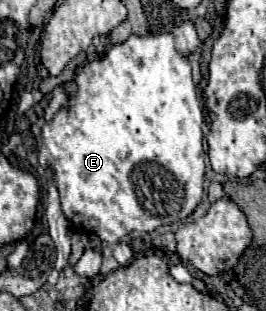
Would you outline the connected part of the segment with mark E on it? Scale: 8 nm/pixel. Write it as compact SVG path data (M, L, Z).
M172 32L164 34L146 34L146 36L130 36L122 44L112 44L106 52L104 58L88 62L76 76L76 92L64 102L60 108L60 114L52 118L52 122L44 122L42 126L42 146L38 152L40 166L48 170L52 166L52 174L56 174L56 188L60 194L60 206L64 216L74 224L76 232L86 232L86 234L96 234L104 242L118 242L118 238L126 236L128 232L152 232L158 226L178 222L194 212L198 202L202 200L202 182L204 182L204 150L202 150L202 110L200 102L196 96L196 86L192 82L190 74L190 64L184 56L180 56L174 50L174 38Z

